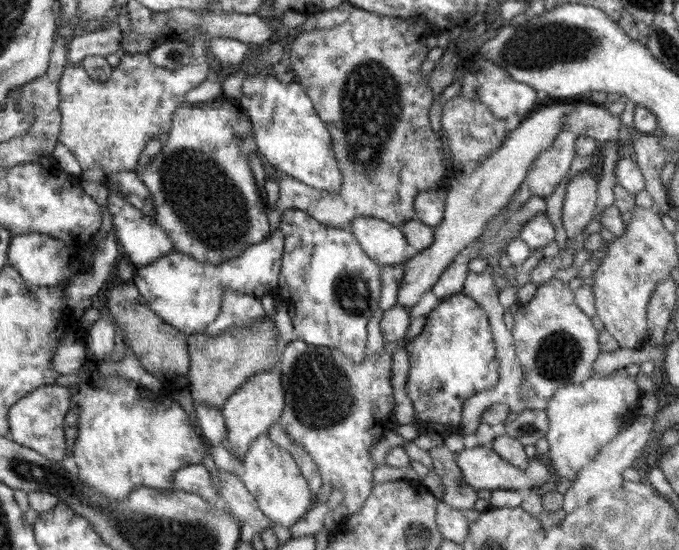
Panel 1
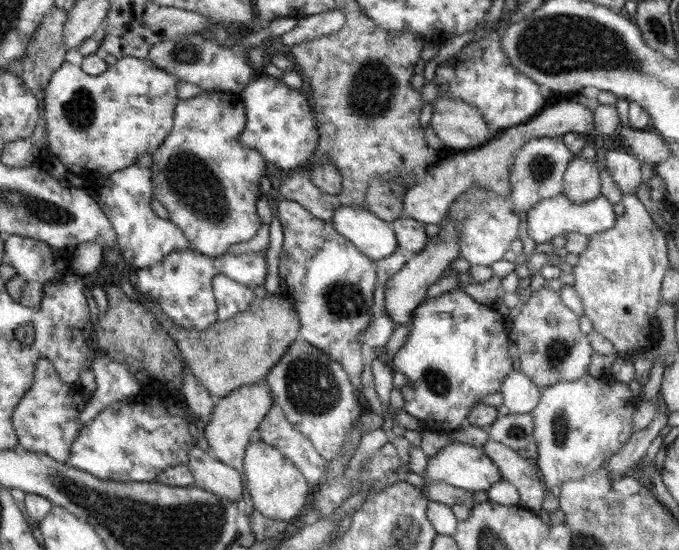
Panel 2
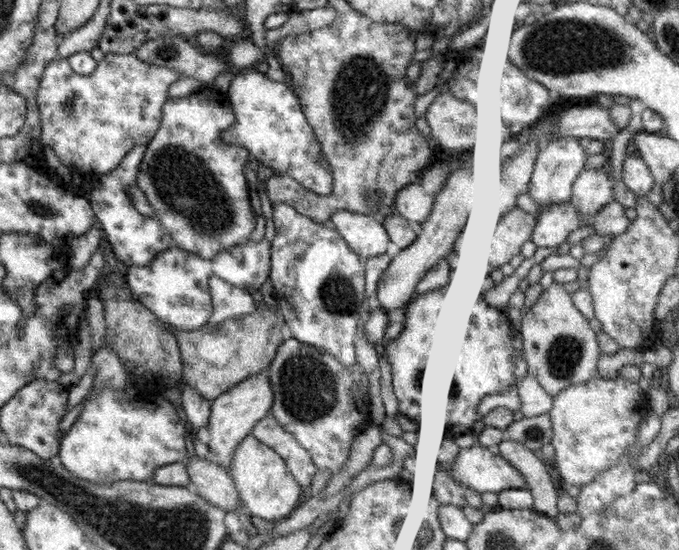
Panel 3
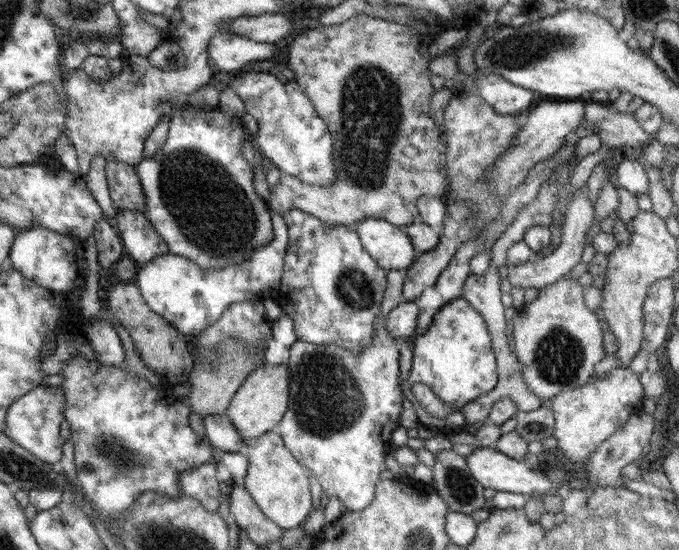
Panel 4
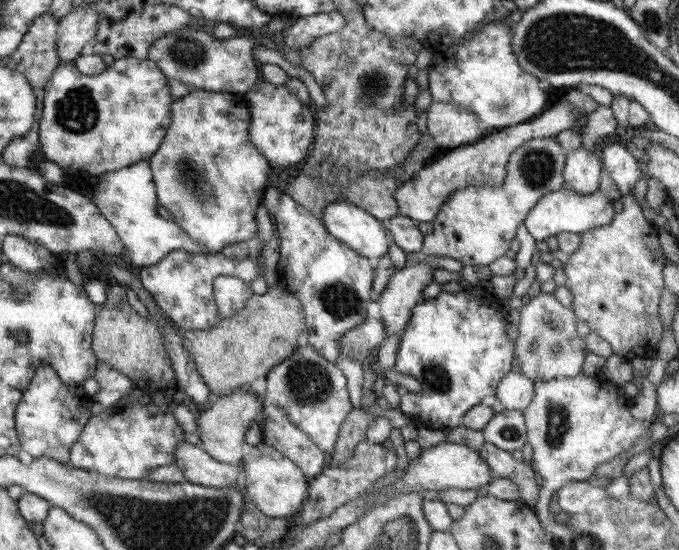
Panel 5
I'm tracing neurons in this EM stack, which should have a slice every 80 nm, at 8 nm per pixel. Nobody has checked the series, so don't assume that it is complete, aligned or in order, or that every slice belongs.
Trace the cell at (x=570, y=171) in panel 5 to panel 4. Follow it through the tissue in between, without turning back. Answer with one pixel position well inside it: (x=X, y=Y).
(x=540, y=273)

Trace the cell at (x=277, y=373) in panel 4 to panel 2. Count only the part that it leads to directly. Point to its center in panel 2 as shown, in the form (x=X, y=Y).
(x=237, y=418)

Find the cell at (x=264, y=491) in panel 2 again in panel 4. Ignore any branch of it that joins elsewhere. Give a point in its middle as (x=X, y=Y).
(x=279, y=483)

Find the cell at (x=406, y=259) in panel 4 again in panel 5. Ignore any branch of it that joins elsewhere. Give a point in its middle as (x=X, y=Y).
(x=349, y=224)

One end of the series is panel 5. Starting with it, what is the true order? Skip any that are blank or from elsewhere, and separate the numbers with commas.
5, 2, 3, 1, 4

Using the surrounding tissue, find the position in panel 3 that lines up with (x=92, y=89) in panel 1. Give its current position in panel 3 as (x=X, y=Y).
(x=79, y=86)

